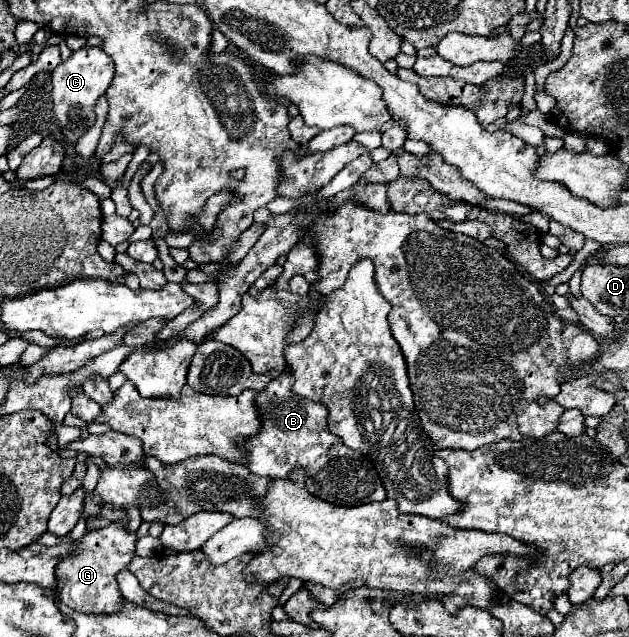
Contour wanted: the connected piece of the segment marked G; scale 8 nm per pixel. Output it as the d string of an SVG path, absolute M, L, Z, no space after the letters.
M113 522L99 530L87 530L79 540L71 544L67 558L59 560L57 576L65 586L61 586L59 600L67 602L77 612L83 614L113 614L121 606L121 592L117 586L117 572L125 570L135 556L137 536L129 534L121 522Z

